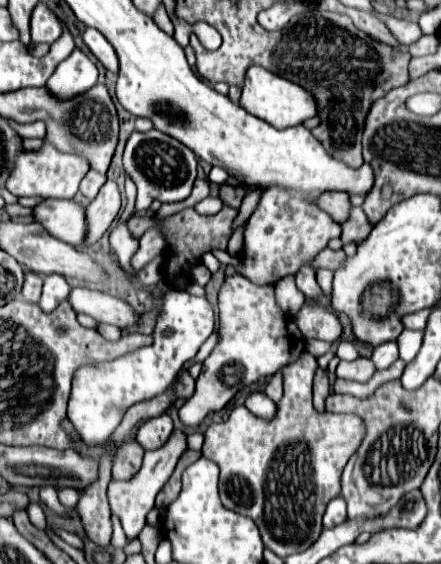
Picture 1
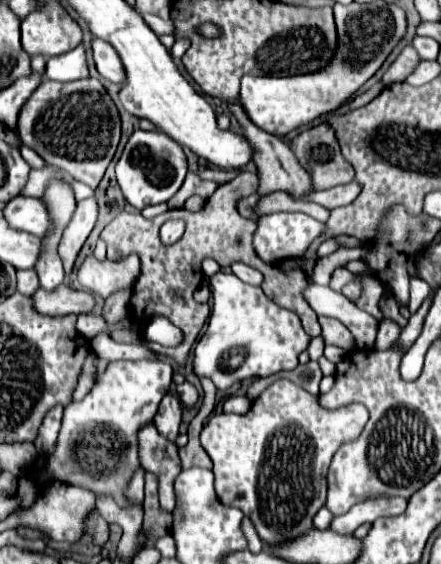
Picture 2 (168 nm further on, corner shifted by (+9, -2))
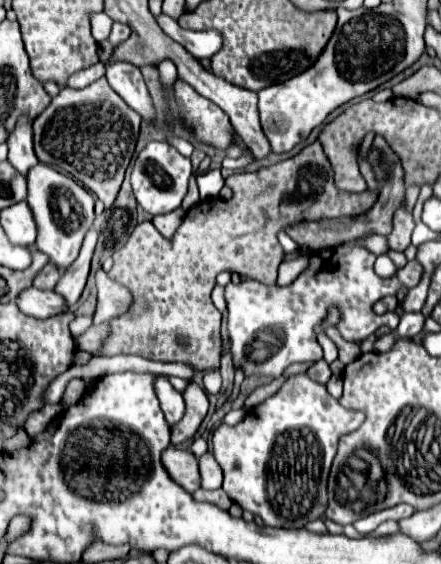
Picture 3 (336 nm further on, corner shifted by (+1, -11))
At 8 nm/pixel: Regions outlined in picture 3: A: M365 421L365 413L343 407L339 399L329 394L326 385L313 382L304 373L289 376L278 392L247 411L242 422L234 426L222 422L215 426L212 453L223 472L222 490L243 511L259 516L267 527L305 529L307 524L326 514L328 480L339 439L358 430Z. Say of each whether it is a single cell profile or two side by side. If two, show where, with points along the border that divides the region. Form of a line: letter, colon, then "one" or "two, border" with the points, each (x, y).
A: one

